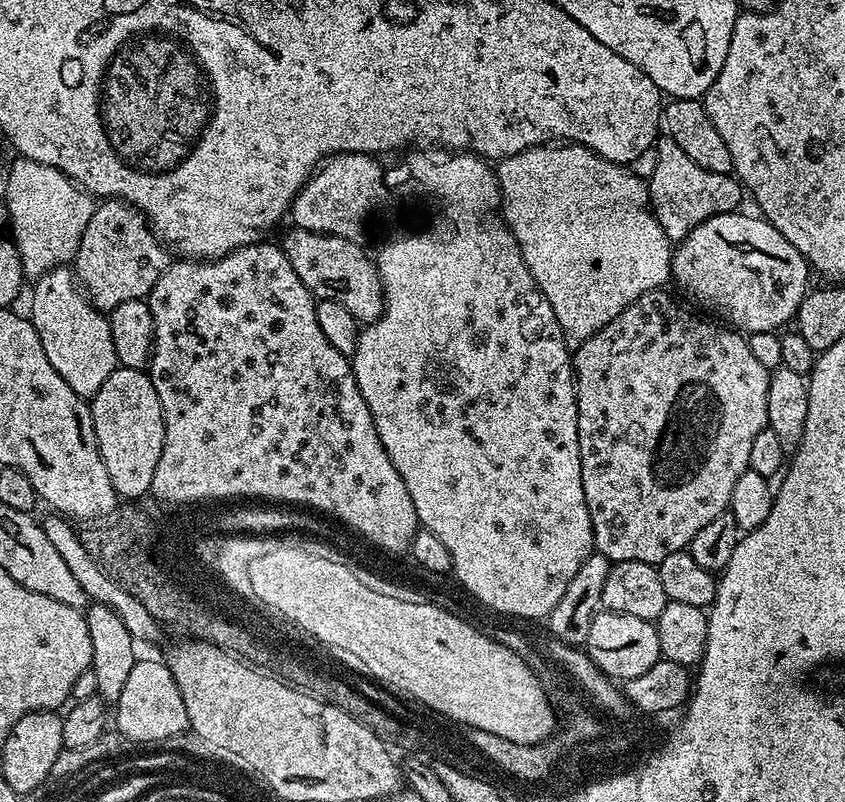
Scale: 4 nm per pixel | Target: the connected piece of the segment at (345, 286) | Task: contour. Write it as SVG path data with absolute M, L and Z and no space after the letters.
M293 227L291 231L292 233L282 241L284 253L290 266L294 266L294 274L298 274L298 278L302 278L302 282L312 291L316 300L329 300L346 306L346 310L350 310L350 314L354 314L354 318L360 321L361 325L372 324L380 317L384 309L384 291L382 290L380 275L369 253L367 256L359 248L361 245L357 241L338 238L321 232L307 232L298 227Z

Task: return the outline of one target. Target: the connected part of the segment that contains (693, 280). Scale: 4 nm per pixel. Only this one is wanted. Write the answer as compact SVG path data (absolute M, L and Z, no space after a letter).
M737 210L706 218L690 230L686 239L675 245L672 254L674 284L682 291L689 292L702 307L717 312L721 316L717 316L721 321L731 322L744 334L783 329L785 327L783 324L787 320L789 323L795 317L809 287L808 263L800 259L798 250L794 250L794 246L790 246L790 242L782 238L782 234L773 224L769 224L759 215L756 216L747 216L744 210Z

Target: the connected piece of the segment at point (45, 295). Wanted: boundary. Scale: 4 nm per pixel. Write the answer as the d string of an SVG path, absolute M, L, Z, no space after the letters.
M68 266L51 268L46 275L35 281L36 289L32 292L32 312L30 319L50 366L66 378L74 394L91 398L98 394L102 382L110 378L118 366L114 338L110 334L110 320L99 308L94 307L84 295L73 269Z

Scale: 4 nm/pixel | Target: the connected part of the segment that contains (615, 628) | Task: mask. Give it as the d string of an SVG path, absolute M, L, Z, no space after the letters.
M597 611L588 624L588 633L582 648L605 675L616 682L633 680L638 674L646 674L650 666L661 660L658 634L651 620L634 618L634 614Z

